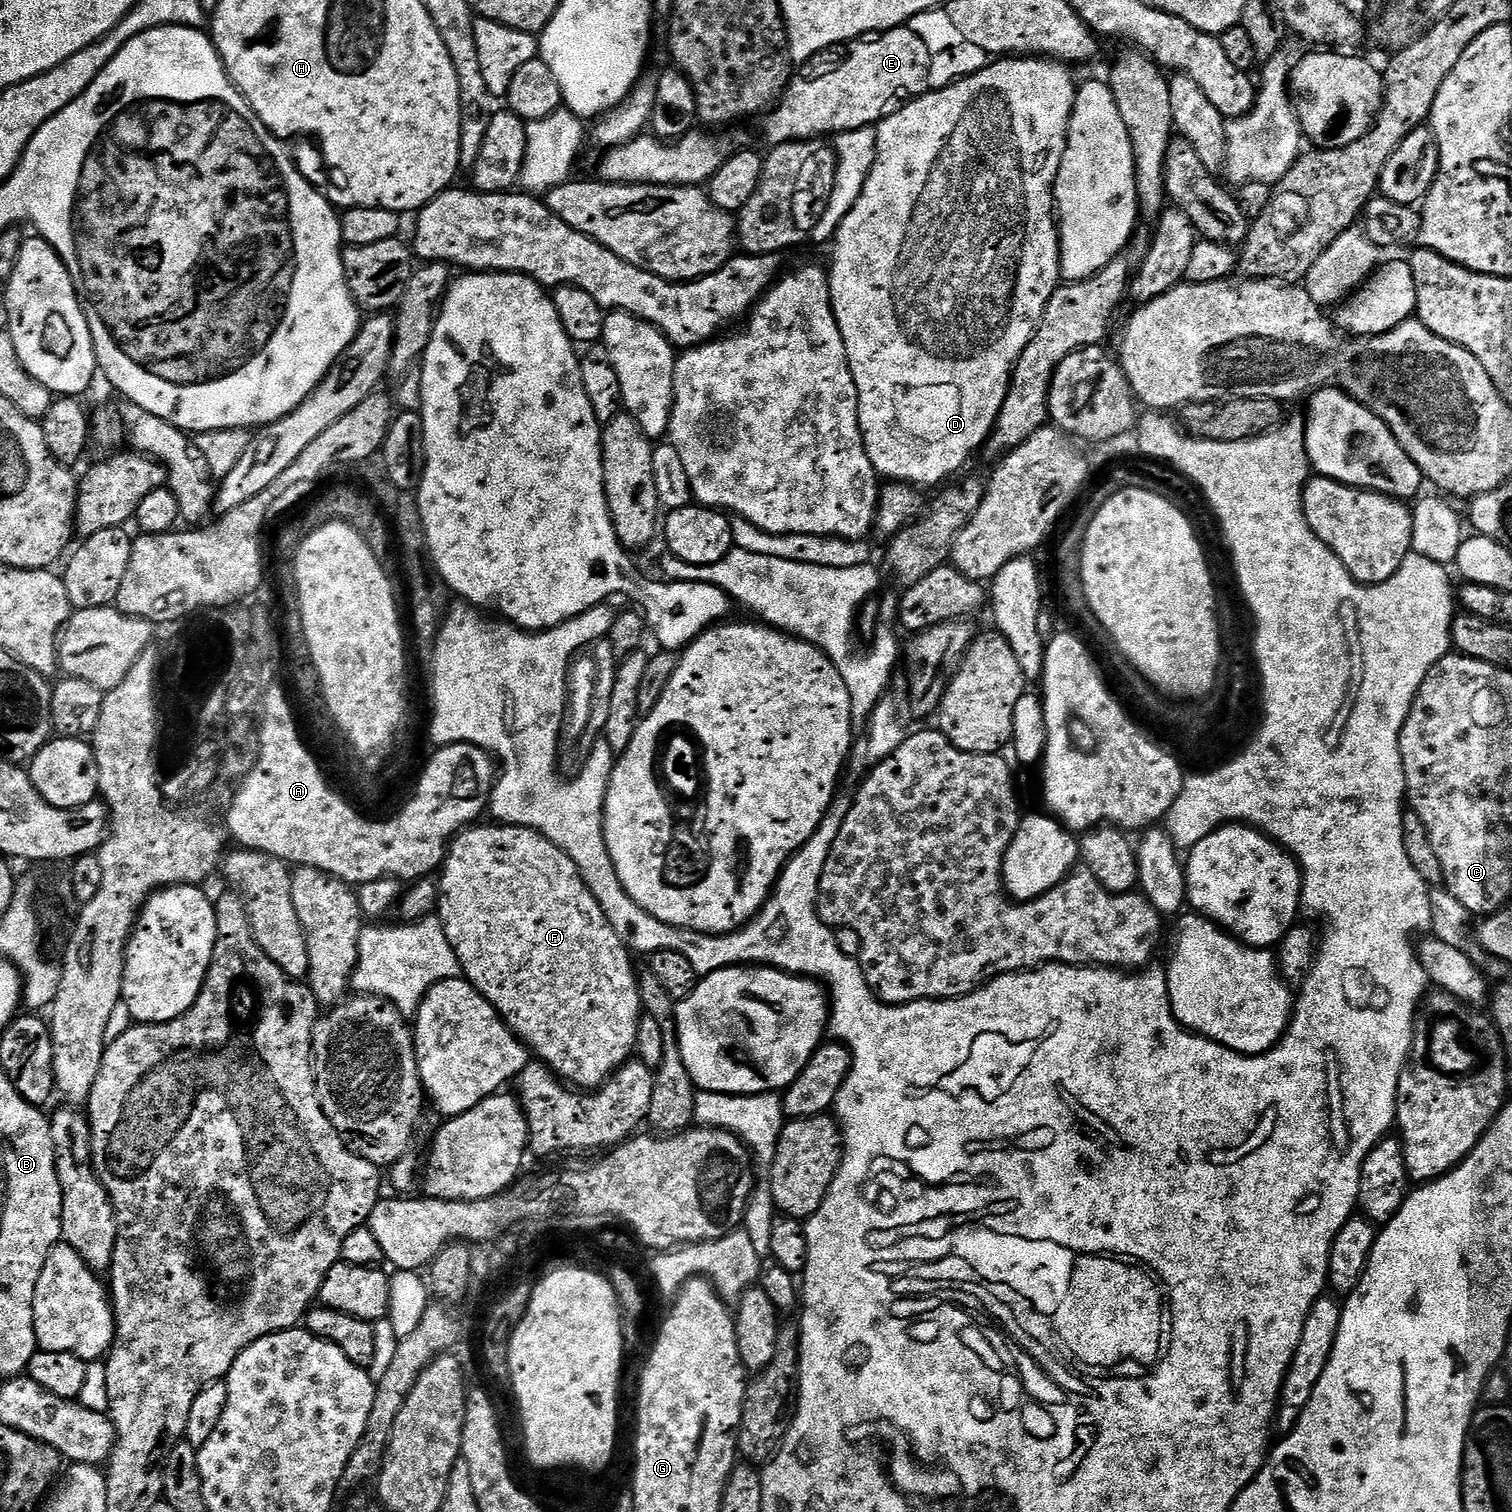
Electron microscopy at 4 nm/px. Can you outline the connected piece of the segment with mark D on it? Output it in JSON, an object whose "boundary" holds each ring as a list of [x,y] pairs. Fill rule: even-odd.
{"boundary":[[[1000,58],[997,64],[980,68],[962,77],[957,84],[950,82],[945,88],[909,99],[905,108],[889,111],[875,125],[876,160],[860,197],[835,232],[828,292],[832,295],[832,313],[844,339],[850,374],[854,378],[864,449],[877,477],[885,481],[905,486],[943,485],[943,480],[954,475],[971,458],[972,451],[991,437],[1008,393],[1012,366],[1031,340],[1041,314],[1059,287],[1062,278],[1059,229],[1050,201],[1067,144],[1068,119],[1072,116],[1078,87],[1067,70],[1063,63],[1051,58]]]}

